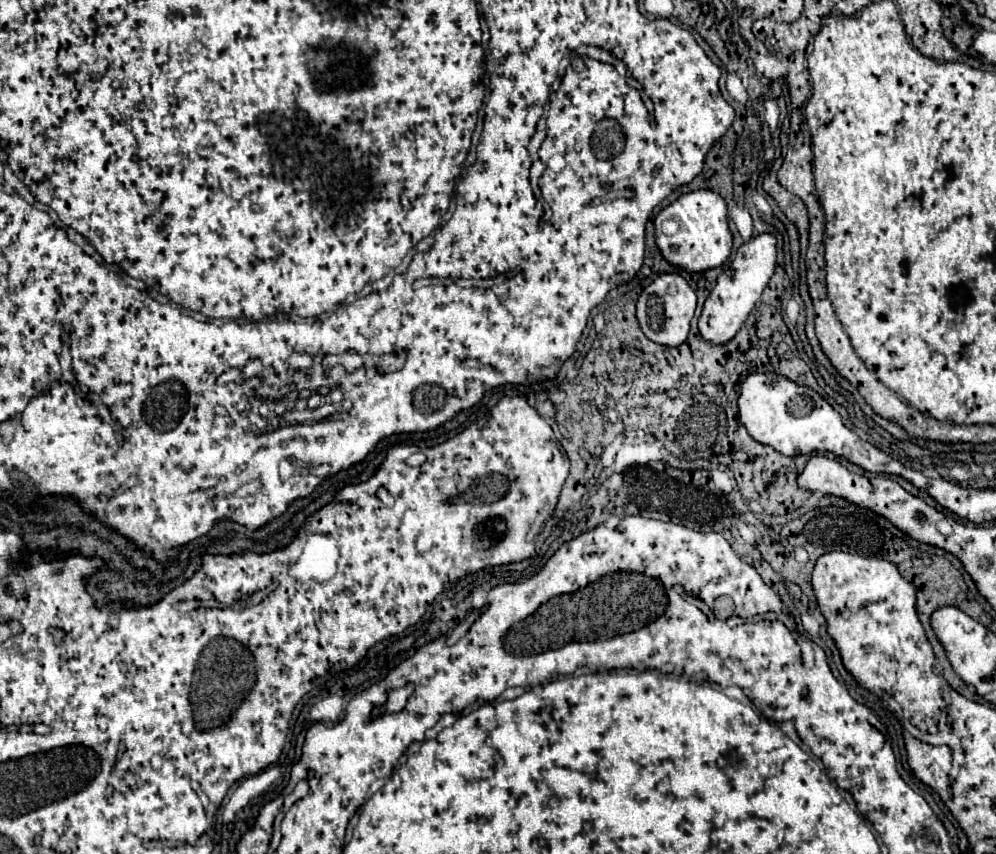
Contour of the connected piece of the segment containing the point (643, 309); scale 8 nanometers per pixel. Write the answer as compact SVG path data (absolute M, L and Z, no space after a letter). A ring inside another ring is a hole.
M666 273L656 277L640 295L636 303L636 317L644 335L660 345L676 347L686 341L690 333L690 321L696 311L697 295L680 273Z

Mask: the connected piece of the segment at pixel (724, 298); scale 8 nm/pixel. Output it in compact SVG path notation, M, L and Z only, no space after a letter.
M762 233L758 237L752 237L748 243L744 243L738 249L736 259L718 277L716 287L712 289L710 297L704 303L702 315L698 319L700 335L712 343L730 341L738 333L750 311L756 307L764 287L774 275L774 269L776 269L776 237L772 233Z

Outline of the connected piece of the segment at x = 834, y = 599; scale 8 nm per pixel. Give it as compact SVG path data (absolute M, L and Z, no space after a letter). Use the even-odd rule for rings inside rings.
M830 551L824 553L814 567L812 573L812 587L820 605L820 611L824 613L828 621L828 633L836 641L836 647L842 655L844 667L854 675L854 679L866 687L872 693L886 691L892 695L904 711L904 717L910 719L912 725L938 725L936 715L942 711L942 689L948 687L944 675L934 673L934 651L932 645L926 639L924 627L918 619L916 611L916 587L906 581L896 563L888 559L876 559L876 557L860 557L850 555L844 551Z

